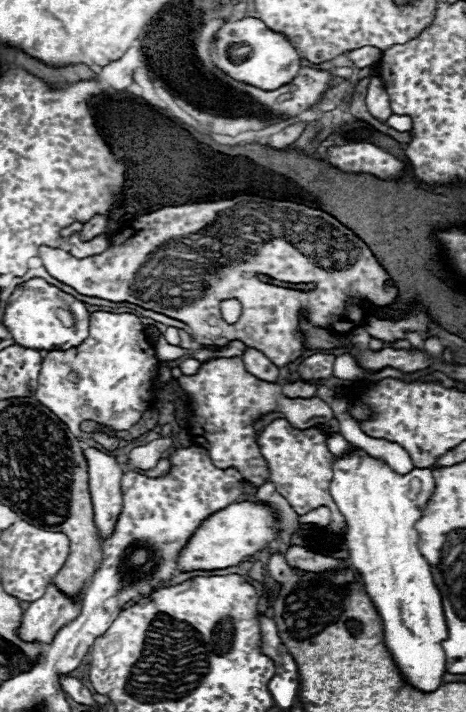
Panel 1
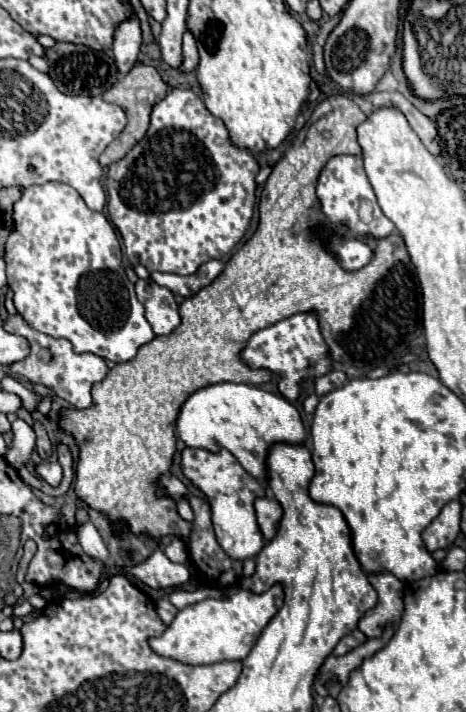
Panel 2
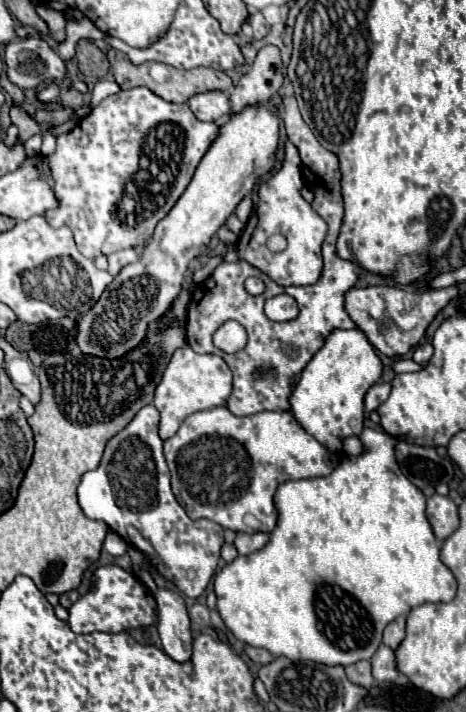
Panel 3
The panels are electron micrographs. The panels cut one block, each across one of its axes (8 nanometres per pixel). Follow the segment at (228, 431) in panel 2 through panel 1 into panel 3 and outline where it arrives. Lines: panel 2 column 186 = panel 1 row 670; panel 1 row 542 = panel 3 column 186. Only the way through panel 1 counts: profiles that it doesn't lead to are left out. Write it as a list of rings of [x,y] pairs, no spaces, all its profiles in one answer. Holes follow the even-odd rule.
[[[190,346],[176,350],[154,396],[154,406],[160,412],[160,424],[158,424],[160,438],[166,440],[174,436],[184,418],[188,418],[190,414],[224,406],[230,394],[232,394],[232,372],[220,356],[196,354]]]

